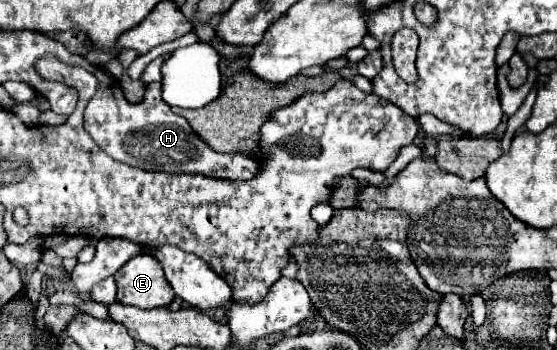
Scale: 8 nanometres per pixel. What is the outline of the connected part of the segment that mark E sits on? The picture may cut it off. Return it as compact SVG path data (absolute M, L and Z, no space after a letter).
M139 254L125 262L113 278L117 282L117 300L123 304L149 310L169 306L175 298L169 282L165 282L161 264L149 254Z

